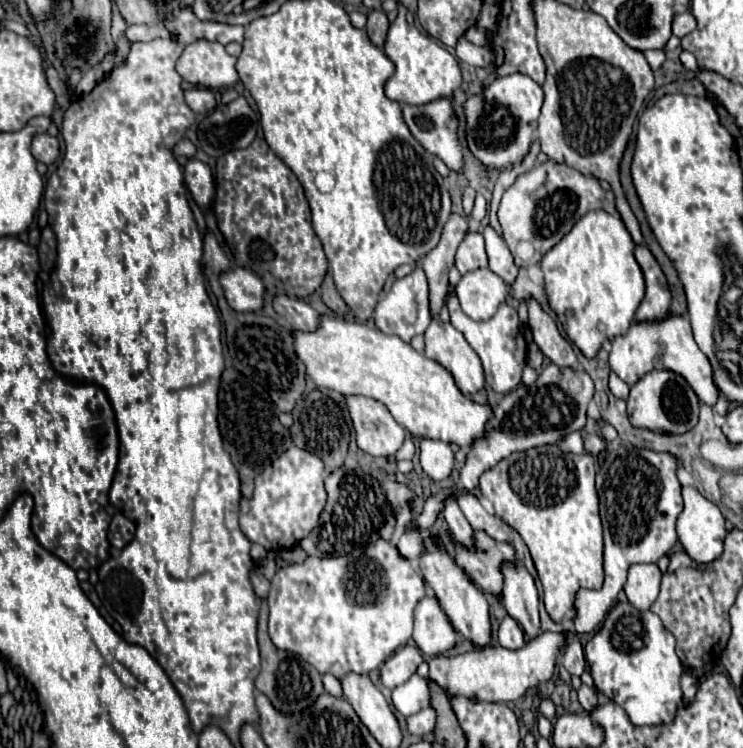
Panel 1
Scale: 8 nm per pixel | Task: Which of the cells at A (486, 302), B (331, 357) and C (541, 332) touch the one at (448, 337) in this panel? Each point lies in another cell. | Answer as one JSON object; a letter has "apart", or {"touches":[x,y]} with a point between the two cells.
{"A":"apart","B":{"touches":[449,373]},"C":"apart"}

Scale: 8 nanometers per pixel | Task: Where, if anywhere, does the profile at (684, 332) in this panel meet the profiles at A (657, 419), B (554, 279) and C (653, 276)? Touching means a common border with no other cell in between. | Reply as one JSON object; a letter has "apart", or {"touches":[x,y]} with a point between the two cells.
{"A":{"touches":[675,373]},"B":{"touches":[622,333]},"C":{"touches":[652,323]}}

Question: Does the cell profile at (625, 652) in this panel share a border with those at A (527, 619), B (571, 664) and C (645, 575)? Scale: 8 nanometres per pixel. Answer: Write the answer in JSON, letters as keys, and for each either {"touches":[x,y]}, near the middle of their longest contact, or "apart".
{"A":"apart","B":{"touches":[585,658]},"C":{"touches":[635,607]}}

